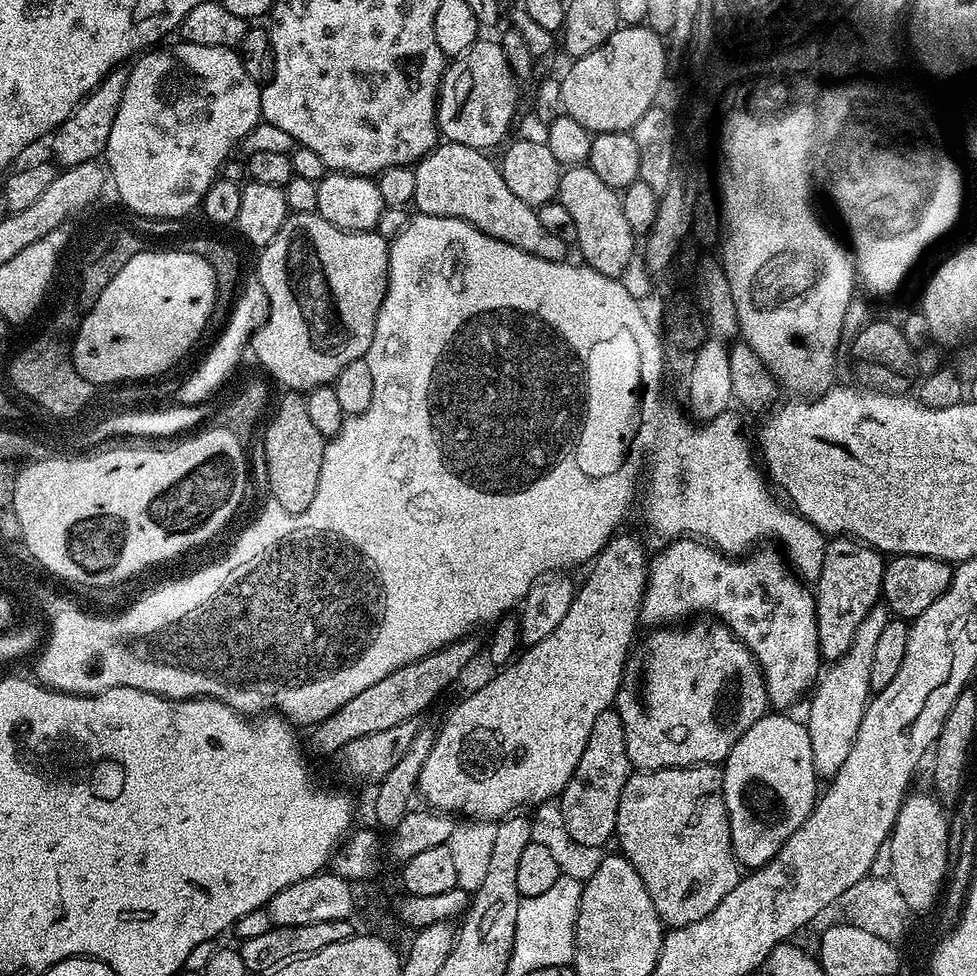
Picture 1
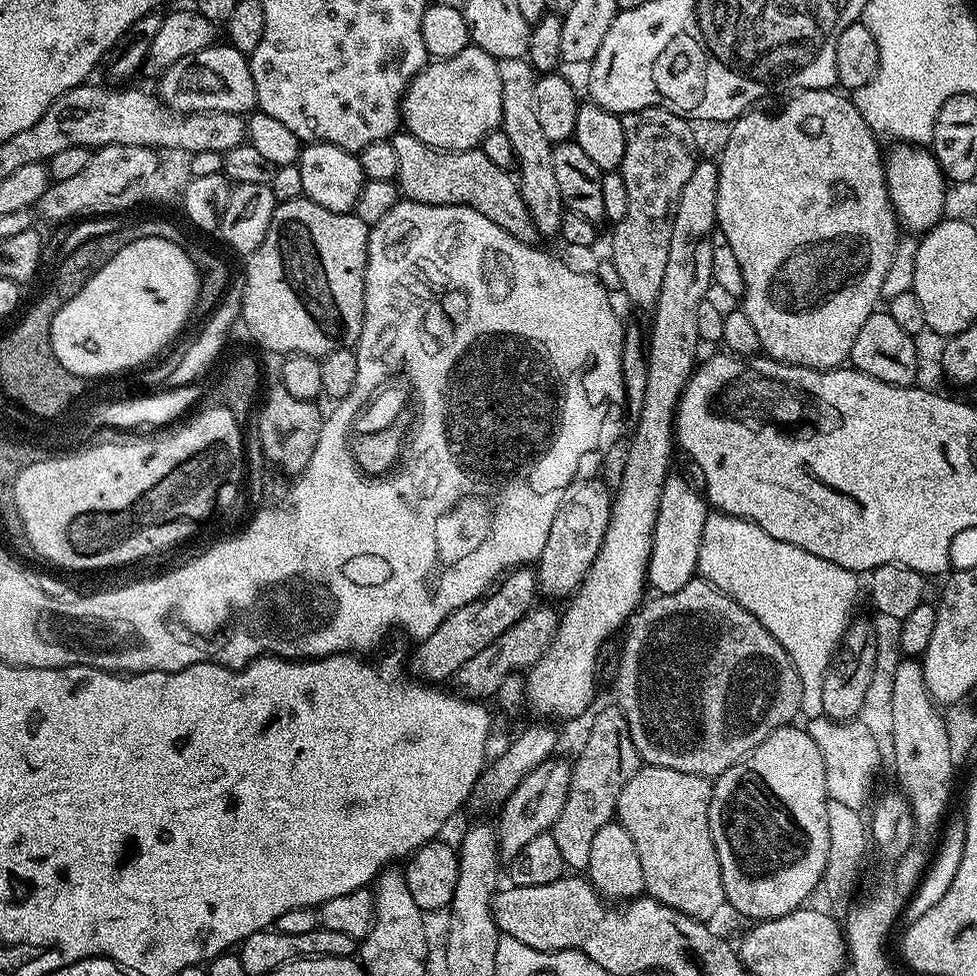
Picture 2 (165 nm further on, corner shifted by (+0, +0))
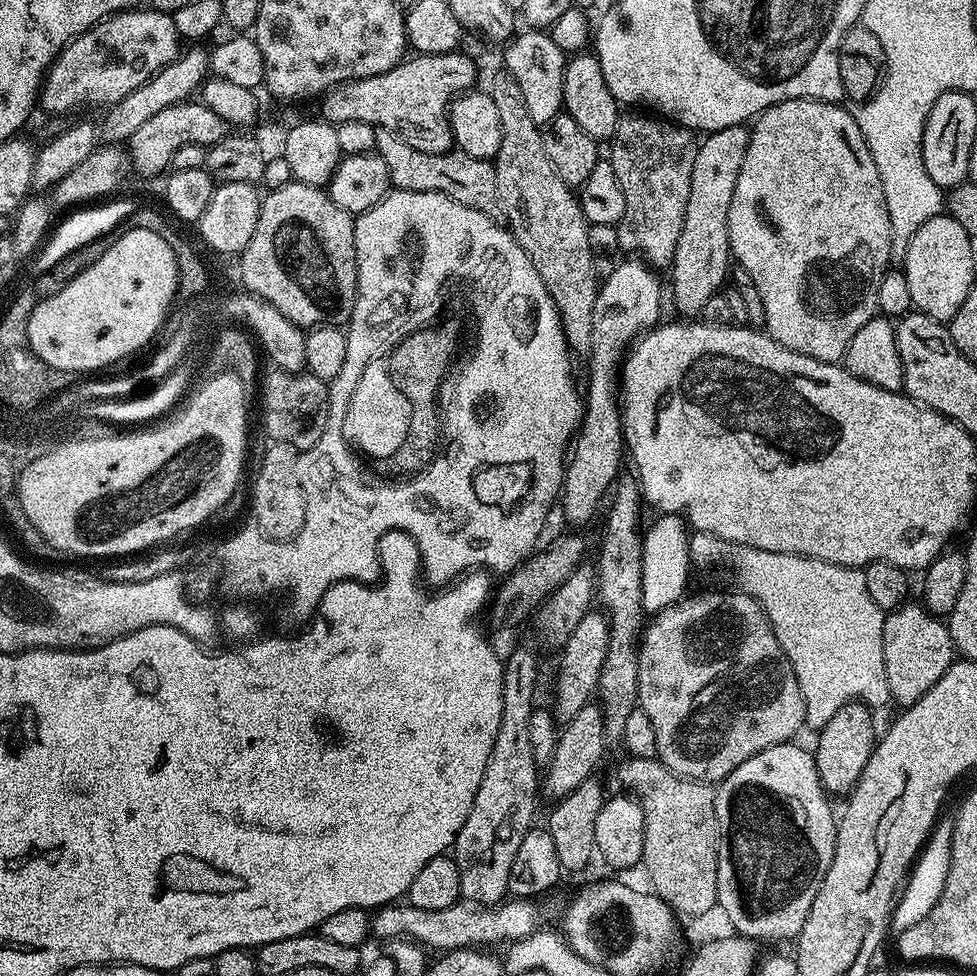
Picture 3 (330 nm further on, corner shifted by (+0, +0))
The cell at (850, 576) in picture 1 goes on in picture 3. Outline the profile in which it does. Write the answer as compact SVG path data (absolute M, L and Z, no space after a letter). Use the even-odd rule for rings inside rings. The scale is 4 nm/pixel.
M853 702L842 706L842 710L838 710L838 714L834 714L830 722L826 722L826 726L819 729L817 736L820 737L816 740L814 755L818 766L818 778L829 797L847 797L855 788L866 762L870 762L870 754L876 749L878 739L872 716L873 709L868 705Z

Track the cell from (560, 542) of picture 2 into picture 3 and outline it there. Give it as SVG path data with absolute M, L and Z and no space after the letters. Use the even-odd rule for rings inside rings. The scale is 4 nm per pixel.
M624 258L621 259L616 265L614 274L610 274L610 278L606 278L596 289L596 297L594 298L594 326L592 327L592 351L588 353L586 357L586 363L588 363L588 392L586 388L586 401L583 403L582 421L578 429L578 435L575 437L574 443L570 448L570 459L567 461L564 470L564 483L562 485L562 491L558 496L558 504L564 507L564 516L572 524L588 524L592 520L592 515L596 512L596 507L600 504L600 499L604 495L609 495L610 489L615 485L617 476L622 471L622 465L620 463L624 460L624 451L626 451L626 445L624 443L624 418L622 415L622 405L620 402L620 386L622 383L622 365L626 359L626 353L630 345L641 334L648 331L650 328L656 327L661 323L662 316L660 316L660 280L656 276L657 273L653 271L649 265L645 264L643 260L639 258Z

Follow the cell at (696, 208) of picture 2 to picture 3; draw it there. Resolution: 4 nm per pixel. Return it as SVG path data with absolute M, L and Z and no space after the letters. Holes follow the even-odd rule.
M744 124L726 126L717 132L707 133L697 143L694 154L694 174L690 174L690 202L686 202L686 218L682 222L682 234L678 234L678 246L670 265L672 272L672 300L681 317L692 318L703 313L706 301L725 287L730 276L730 249L728 247L728 215L730 198L734 198L734 186L738 182L738 170L742 170L742 158L746 158L749 129Z

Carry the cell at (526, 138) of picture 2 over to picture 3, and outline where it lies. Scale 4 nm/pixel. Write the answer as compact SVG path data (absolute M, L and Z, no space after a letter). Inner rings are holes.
M503 70L497 72L497 76L492 80L490 94L494 98L494 106L498 106L498 119L502 121L502 146L498 146L498 154L494 161L498 208L499 211L504 211L503 219L506 221L508 231L512 233L518 246L522 246L530 262L534 262L534 270L538 270L538 278L542 278L558 310L569 349L577 357L580 355L580 358L584 358L592 351L594 298L598 287L594 274L594 253L588 237L589 223L584 217L577 193L569 188L566 182L562 182L562 178L558 178L550 158L546 158L541 125L535 124L530 114L526 114L526 102L522 102L514 78Z

